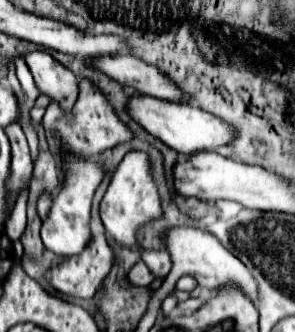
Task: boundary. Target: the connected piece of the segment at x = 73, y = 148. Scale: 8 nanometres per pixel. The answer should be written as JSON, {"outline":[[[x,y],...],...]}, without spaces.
{"outline":[[[80,80],[80,98],[74,104],[70,114],[64,114],[58,106],[48,106],[46,114],[42,118],[42,126],[46,132],[46,140],[48,140],[48,132],[58,132],[60,140],[64,140],[64,146],[70,152],[76,152],[78,158],[92,158],[98,156],[100,152],[114,148],[118,144],[130,142],[132,140],[132,132],[128,130],[126,124],[122,124],[118,120],[118,116],[114,114],[112,106],[106,102],[106,98],[102,96],[102,92],[90,82],[90,80]]]}

